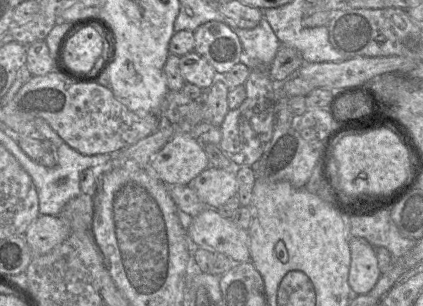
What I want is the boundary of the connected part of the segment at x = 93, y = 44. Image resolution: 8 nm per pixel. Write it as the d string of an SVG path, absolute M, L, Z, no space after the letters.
M86 26L76 31L64 43L62 62L74 73L85 73L91 69L102 50L103 41L100 32L91 26Z

